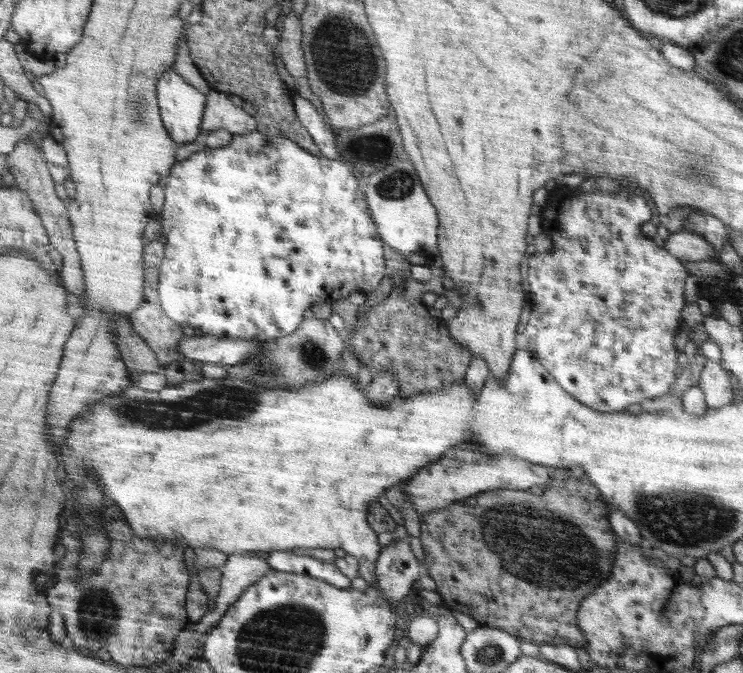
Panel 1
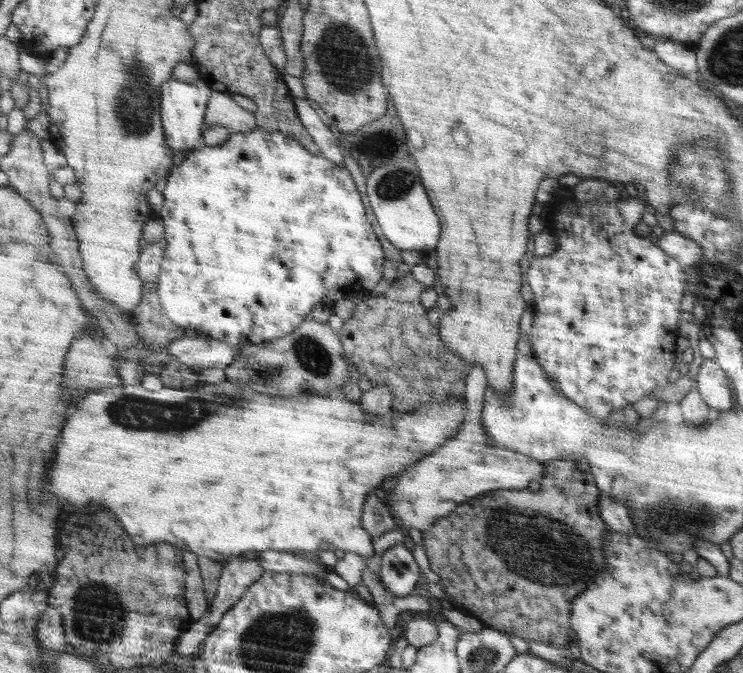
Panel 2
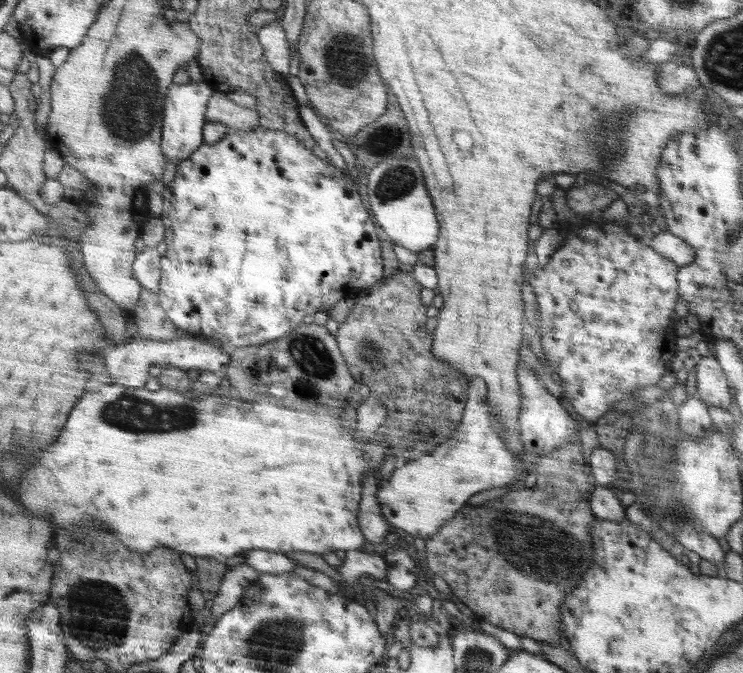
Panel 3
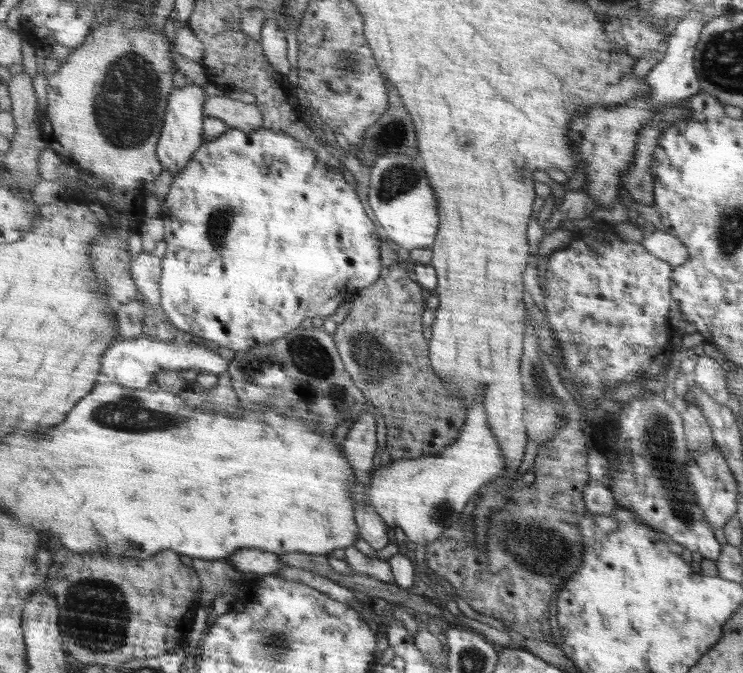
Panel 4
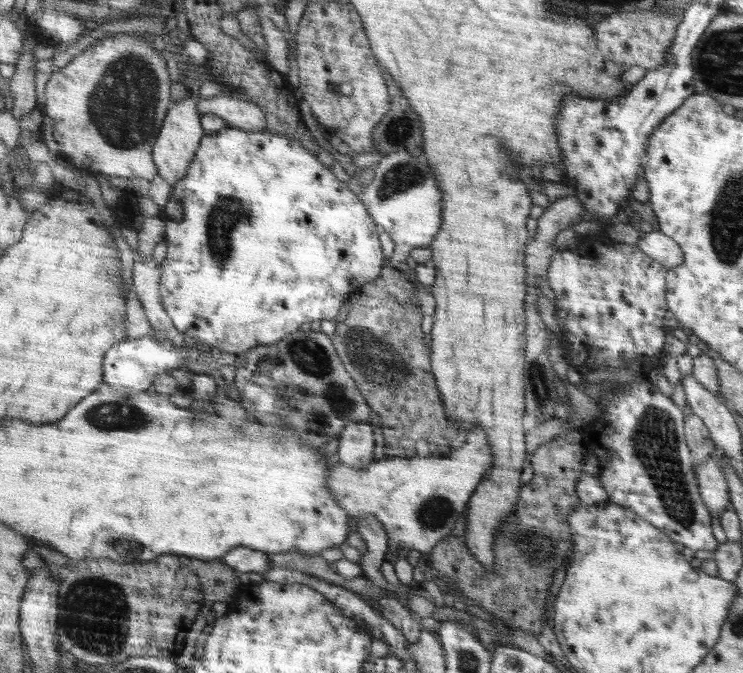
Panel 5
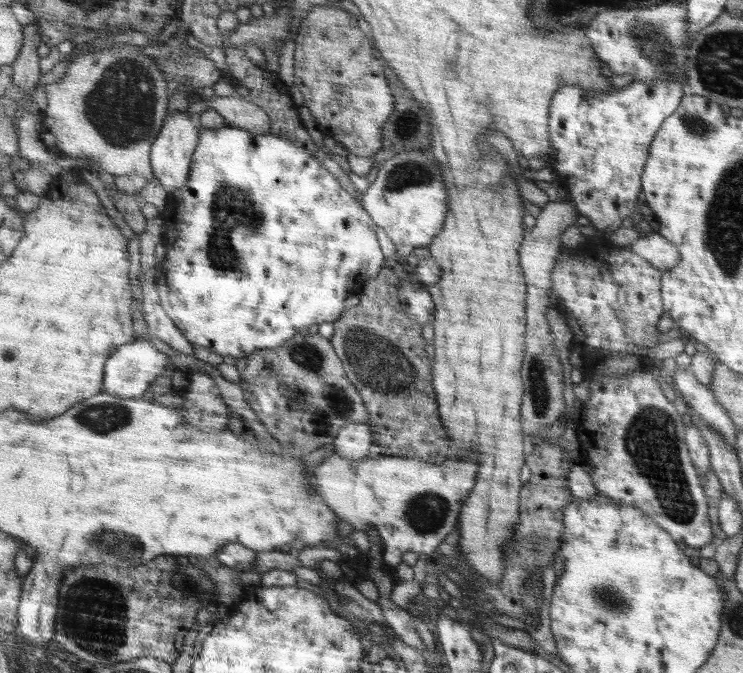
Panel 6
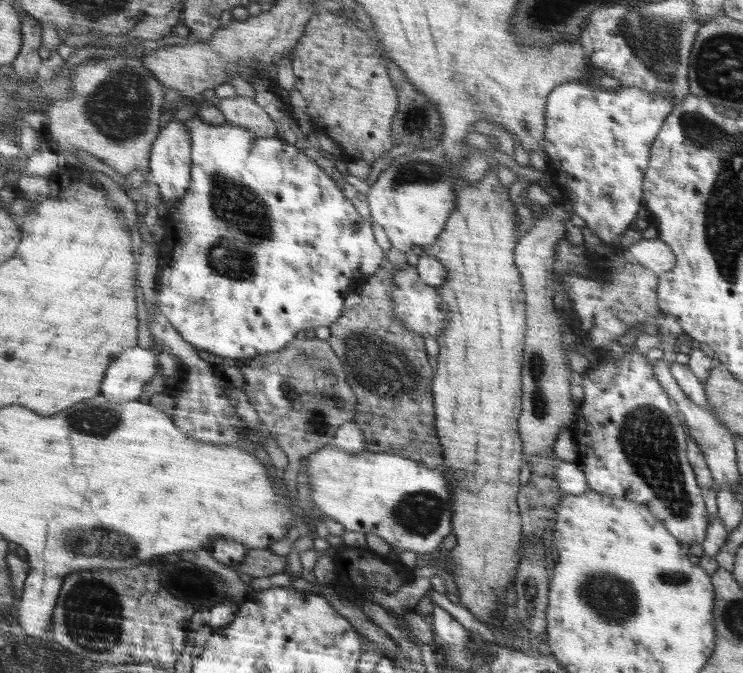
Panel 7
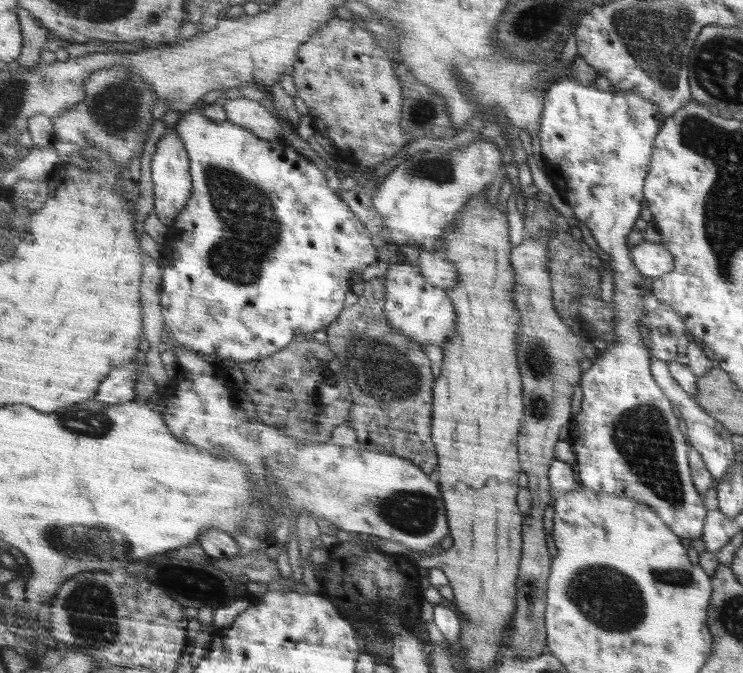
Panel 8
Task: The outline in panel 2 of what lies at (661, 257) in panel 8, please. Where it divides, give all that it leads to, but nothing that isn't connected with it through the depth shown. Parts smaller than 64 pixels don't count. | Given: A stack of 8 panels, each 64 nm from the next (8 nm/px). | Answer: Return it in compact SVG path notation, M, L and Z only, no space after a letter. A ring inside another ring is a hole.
M679 232L664 233L655 239L664 251L684 266L692 267L703 258L703 247L695 239L688 238Z

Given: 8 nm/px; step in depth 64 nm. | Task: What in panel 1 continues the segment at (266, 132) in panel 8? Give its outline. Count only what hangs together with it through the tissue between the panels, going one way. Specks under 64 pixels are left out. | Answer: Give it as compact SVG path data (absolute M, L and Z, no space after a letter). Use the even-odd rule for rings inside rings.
M212 90L208 93L207 111L203 119L205 133L218 129L226 129L233 135L252 133L258 129L256 119L233 104L226 93Z

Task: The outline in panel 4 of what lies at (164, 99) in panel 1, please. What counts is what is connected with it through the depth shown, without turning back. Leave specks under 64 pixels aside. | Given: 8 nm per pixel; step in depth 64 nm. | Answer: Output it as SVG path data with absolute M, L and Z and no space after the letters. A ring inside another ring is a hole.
M194 84L194 86L185 86L182 89L172 91L167 122L159 142L159 157L165 170L169 170L174 177L187 167L195 152L203 145L202 120L206 115L205 105L208 95L206 96L202 87Z

